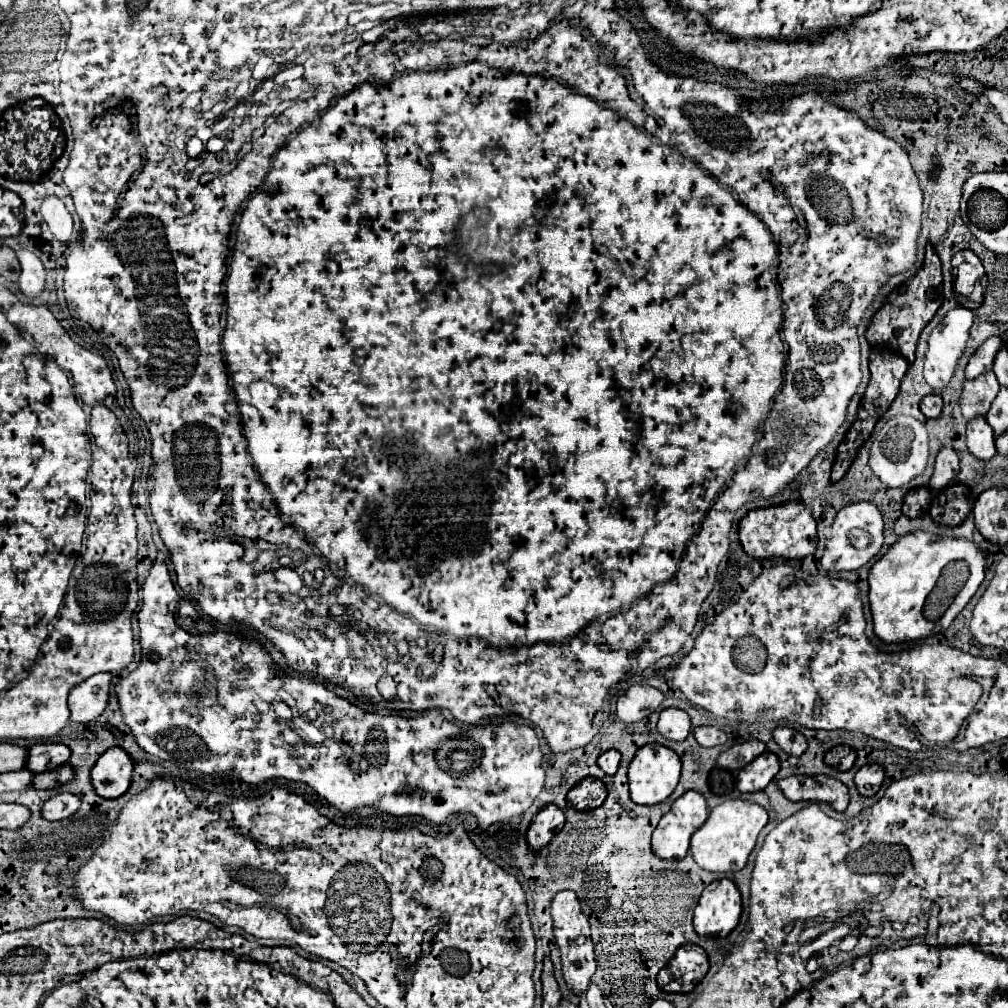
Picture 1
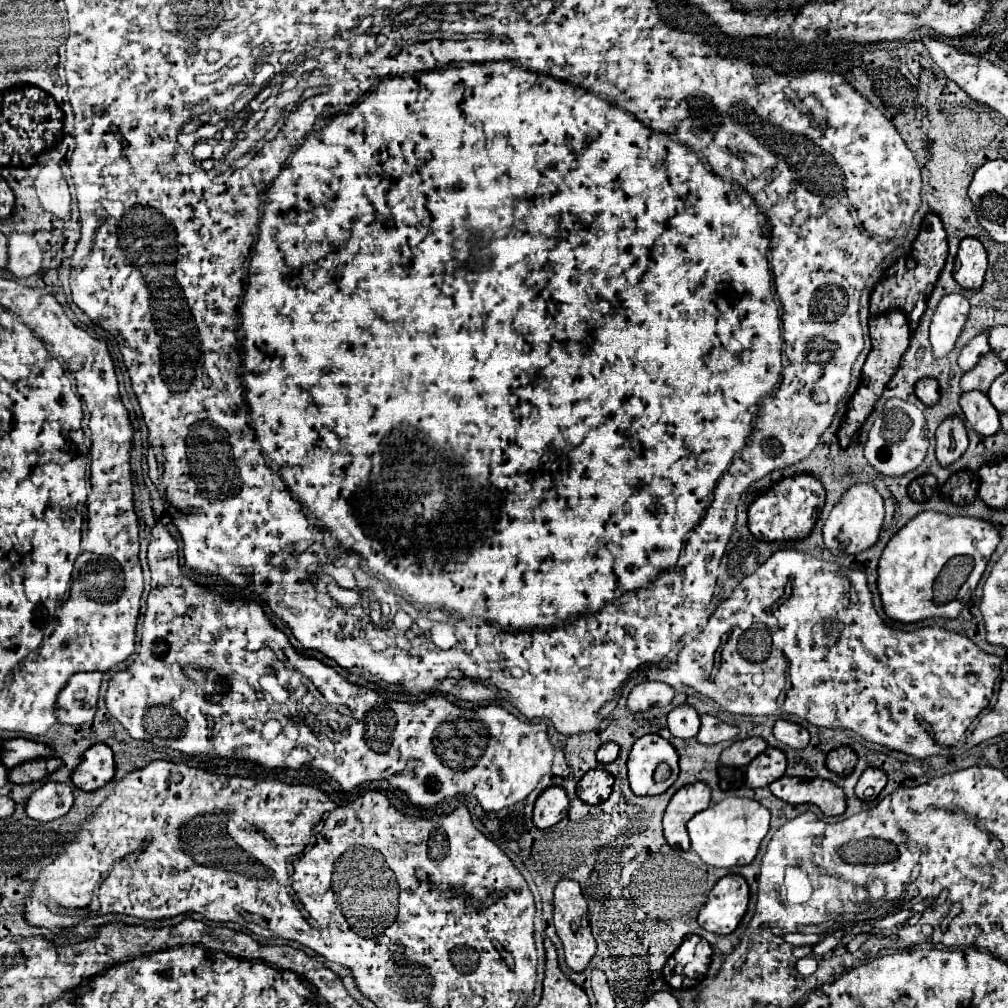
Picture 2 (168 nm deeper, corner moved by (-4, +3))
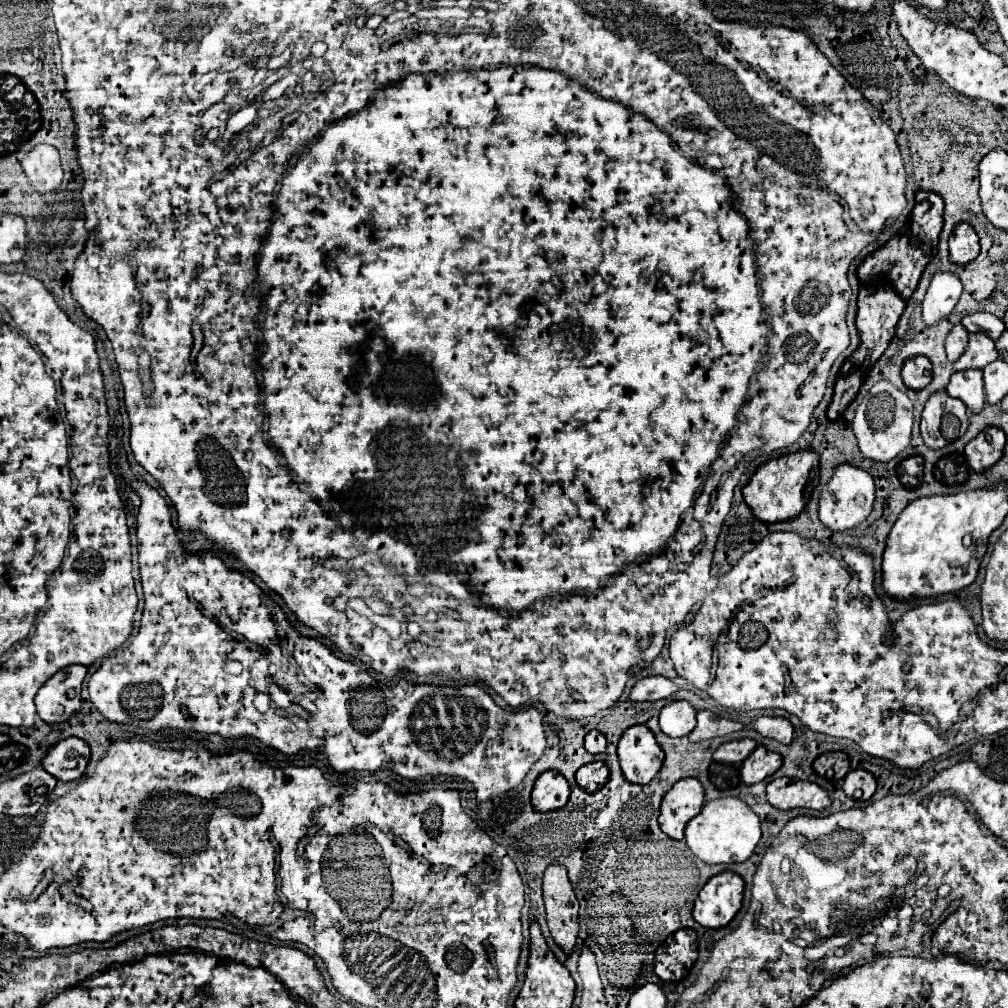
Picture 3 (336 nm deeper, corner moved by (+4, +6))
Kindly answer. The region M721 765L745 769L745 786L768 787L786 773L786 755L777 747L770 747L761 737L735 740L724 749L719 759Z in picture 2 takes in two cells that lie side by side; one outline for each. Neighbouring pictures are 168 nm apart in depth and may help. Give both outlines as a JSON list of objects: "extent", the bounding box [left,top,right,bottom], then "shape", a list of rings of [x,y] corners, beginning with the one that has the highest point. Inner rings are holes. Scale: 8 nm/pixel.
[{"extent":[720,737,769,768],"shape":[[[749,737],[735,740],[731,746],[724,749],[720,756],[721,765],[747,768],[758,754],[763,754],[769,744],[761,737]]]},{"extent":[745,745,786,789],"shape":[[[768,745],[763,754],[758,754],[745,768],[745,786],[753,789],[768,787],[785,776],[786,760],[782,750]]]}]

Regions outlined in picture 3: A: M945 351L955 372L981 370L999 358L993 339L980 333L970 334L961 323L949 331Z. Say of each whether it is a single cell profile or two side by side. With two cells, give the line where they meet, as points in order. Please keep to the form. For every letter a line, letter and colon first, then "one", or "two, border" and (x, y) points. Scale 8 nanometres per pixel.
A: two, border (971, 334), (963, 353), (953, 364)

